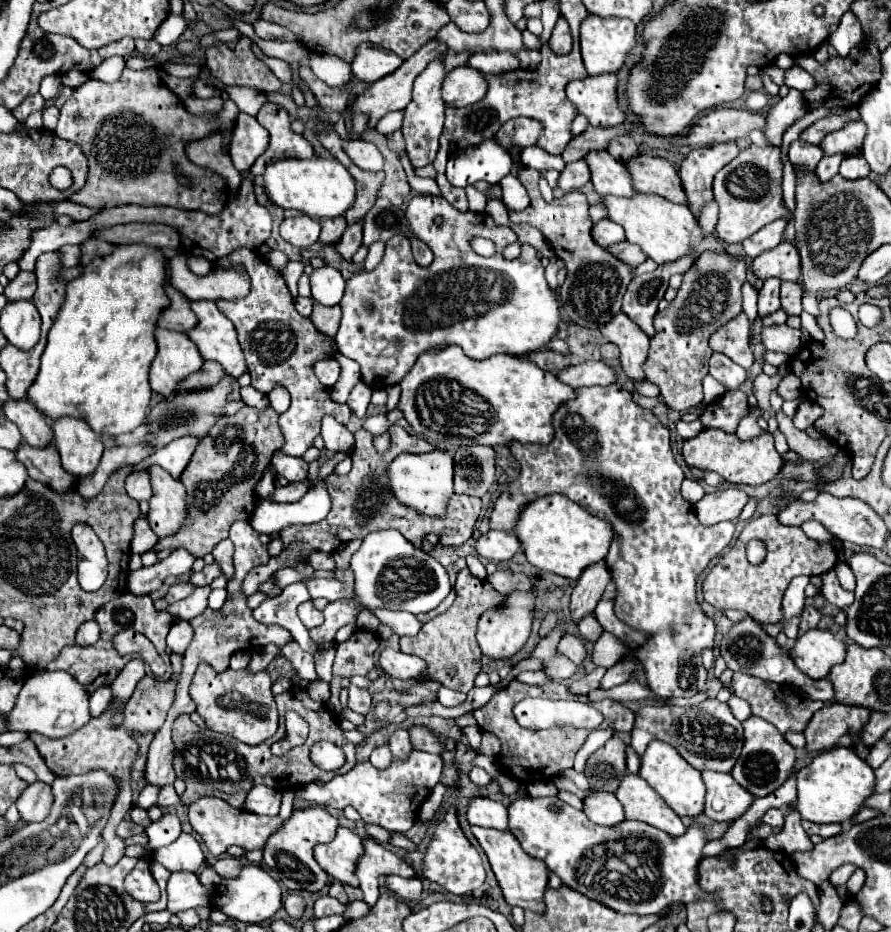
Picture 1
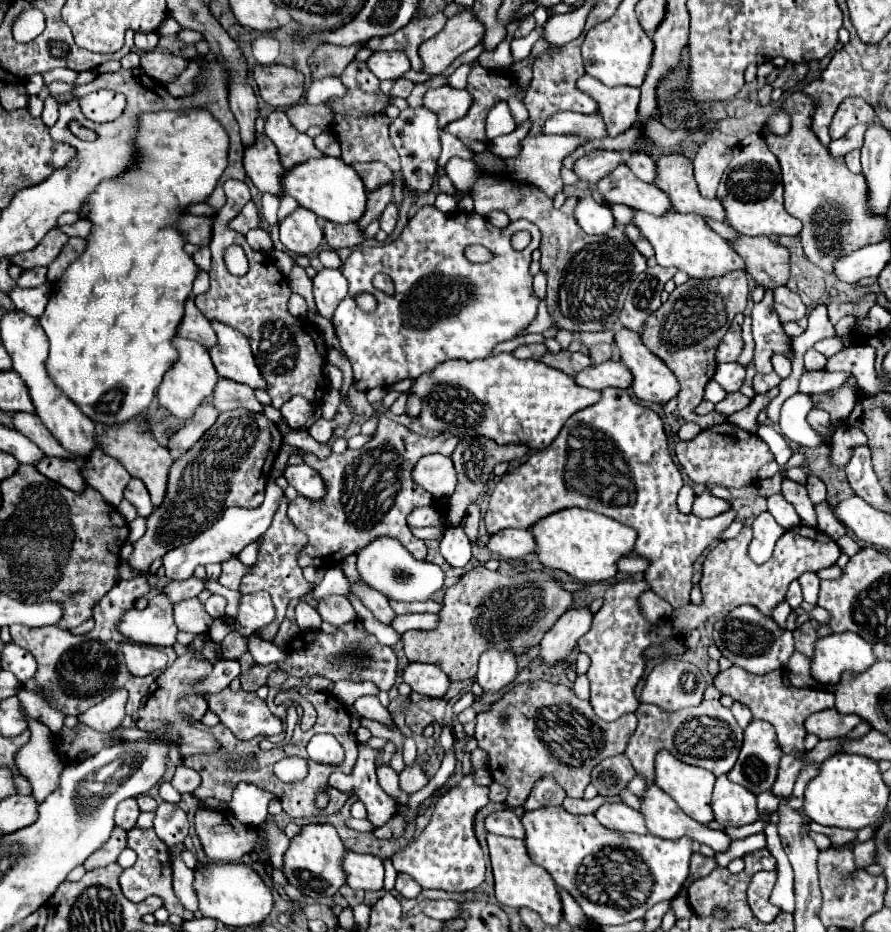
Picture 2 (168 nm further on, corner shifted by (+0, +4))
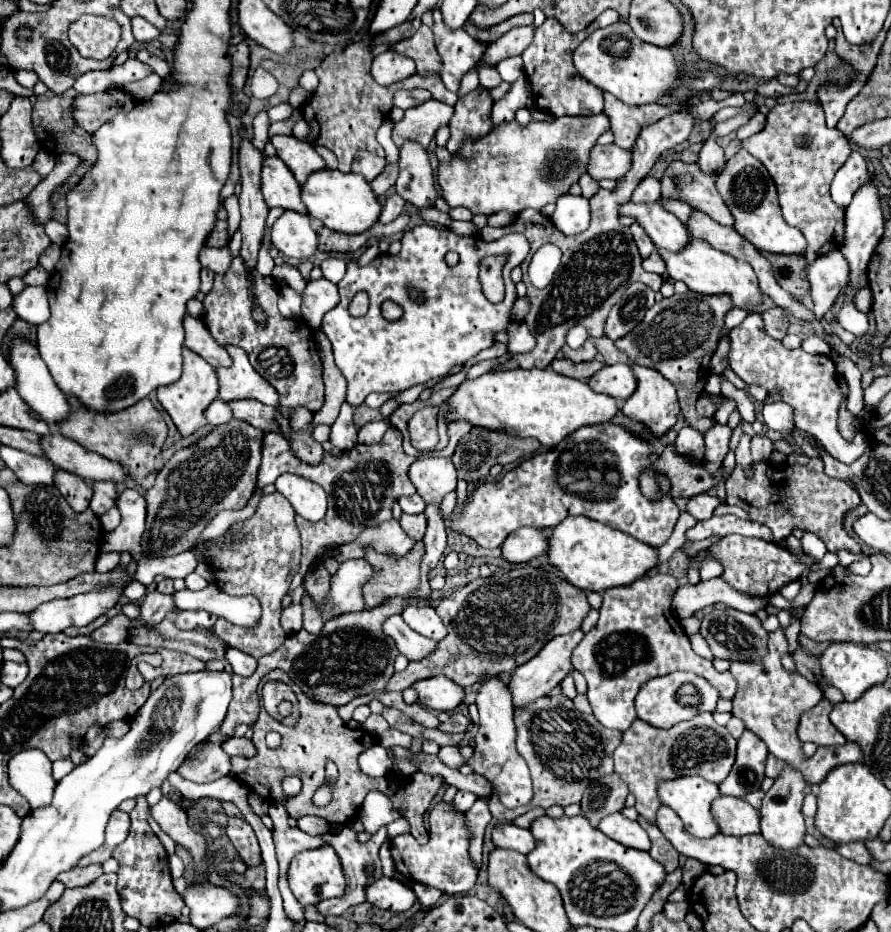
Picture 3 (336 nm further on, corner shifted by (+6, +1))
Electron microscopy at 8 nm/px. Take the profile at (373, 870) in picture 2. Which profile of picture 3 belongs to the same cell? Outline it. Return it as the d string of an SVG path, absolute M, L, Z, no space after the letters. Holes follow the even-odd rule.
M380 877L366 887L366 901L380 909L390 909L394 913L400 913L412 907L412 903L416 901L416 895L404 883L396 879Z

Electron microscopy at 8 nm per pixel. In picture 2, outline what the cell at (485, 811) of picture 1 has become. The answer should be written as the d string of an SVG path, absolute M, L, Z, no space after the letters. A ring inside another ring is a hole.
M502 810L502 812L490 814L486 818L486 830L490 834L500 834L500 836L510 836L510 838L520 838L520 840L526 838L522 822L512 810Z

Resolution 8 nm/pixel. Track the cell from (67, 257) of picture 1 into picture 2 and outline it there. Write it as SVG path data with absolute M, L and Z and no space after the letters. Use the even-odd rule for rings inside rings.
M52 228L34 250L16 254L10 260L14 266L20 266L22 270L28 270L34 266L48 266L58 256L58 252L66 244L66 240L68 240L68 236L64 232L60 232L60 228Z

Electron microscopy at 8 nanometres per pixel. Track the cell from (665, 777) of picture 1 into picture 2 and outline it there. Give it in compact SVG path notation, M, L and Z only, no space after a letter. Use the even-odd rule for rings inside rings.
M660 752L656 756L656 786L660 790L664 790L666 794L670 794L676 804L696 822L700 824L708 824L714 820L712 808L710 808L710 796L712 796L712 788L714 788L716 776L712 772L706 772L698 766L690 766L690 764L682 764L680 760L674 760L674 756L670 756L668 752Z

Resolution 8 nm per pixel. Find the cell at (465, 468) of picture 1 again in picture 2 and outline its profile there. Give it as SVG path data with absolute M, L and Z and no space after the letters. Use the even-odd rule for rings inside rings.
M466 436L460 440L460 444L456 446L454 454L452 454L452 462L456 466L456 472L458 472L458 486L456 486L456 492L454 496L450 496L450 500L446 502L446 522L450 526L460 526L462 522L462 516L468 508L470 502L476 502L484 484L488 482L490 474L492 474L492 468L500 462L512 462L512 460L520 460L524 454L528 454L530 448L524 446L524 444L506 444L506 446L500 446L496 444L494 440L486 438L486 436Z

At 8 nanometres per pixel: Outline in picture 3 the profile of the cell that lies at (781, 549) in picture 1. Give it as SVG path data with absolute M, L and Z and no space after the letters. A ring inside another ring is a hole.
M726 535L724 539L718 539L710 547L710 555L724 567L722 579L734 587L736 591L750 595L750 597L770 597L778 593L784 585L798 581L800 575L812 565L810 555L798 557L790 549L772 543L772 541L762 541L762 539L748 539L742 535Z

